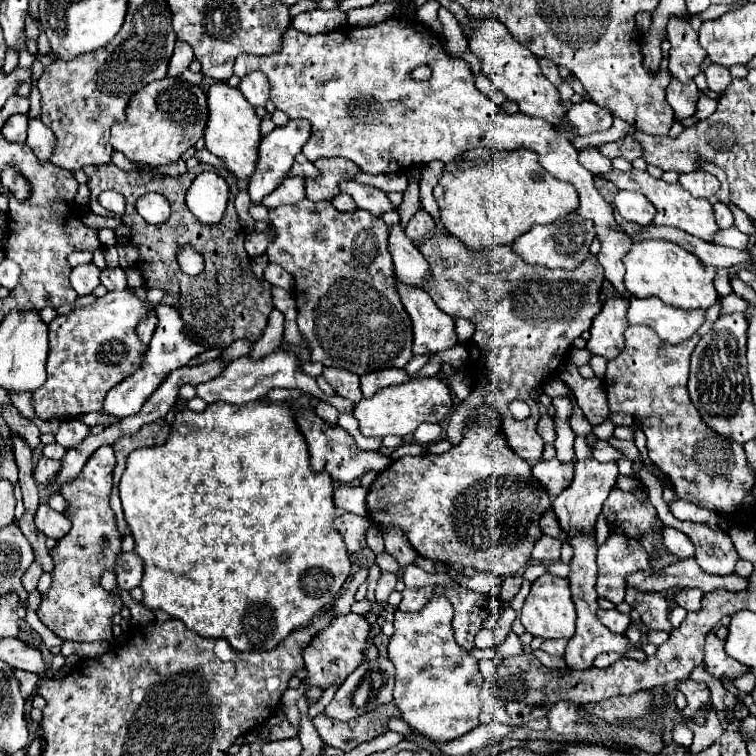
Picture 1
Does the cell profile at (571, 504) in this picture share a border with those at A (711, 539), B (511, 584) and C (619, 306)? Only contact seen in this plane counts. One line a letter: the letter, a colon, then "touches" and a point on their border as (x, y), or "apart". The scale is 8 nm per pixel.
A: apart
B: apart
C: apart

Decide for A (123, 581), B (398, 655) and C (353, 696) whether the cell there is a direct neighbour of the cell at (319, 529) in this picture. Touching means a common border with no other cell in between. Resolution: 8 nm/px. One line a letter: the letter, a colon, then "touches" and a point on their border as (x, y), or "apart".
A: touches (142, 566)
B: apart
C: apart

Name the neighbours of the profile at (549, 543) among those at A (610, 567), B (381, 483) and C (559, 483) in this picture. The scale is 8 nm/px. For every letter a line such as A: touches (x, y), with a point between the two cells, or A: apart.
A: apart
B: touches (533, 546)
C: apart

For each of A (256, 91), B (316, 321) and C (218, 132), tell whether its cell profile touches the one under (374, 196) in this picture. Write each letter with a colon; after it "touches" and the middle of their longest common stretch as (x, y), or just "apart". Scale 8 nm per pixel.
A: apart
B: touches (369, 212)
C: apart

